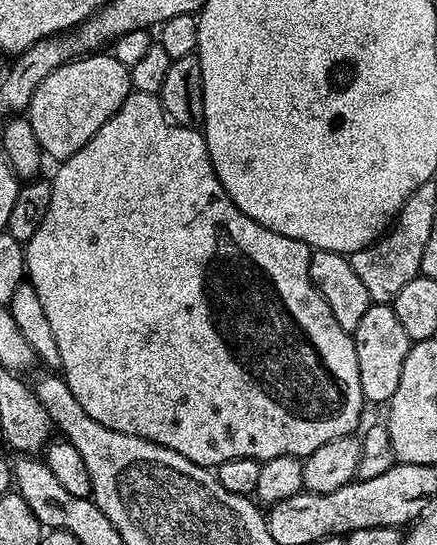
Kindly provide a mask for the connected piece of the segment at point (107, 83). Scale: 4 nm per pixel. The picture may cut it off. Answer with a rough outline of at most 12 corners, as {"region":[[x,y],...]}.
{"region":[[112,53],[64,62],[27,117],[48,157],[67,159],[130,93]]}

